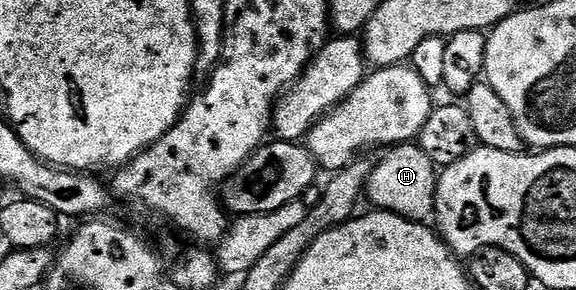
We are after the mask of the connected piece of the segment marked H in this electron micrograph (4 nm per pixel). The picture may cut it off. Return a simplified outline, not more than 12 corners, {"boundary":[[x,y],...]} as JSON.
{"boundary":[[418,144],[393,146],[368,174],[377,210],[427,223],[438,167]]}

